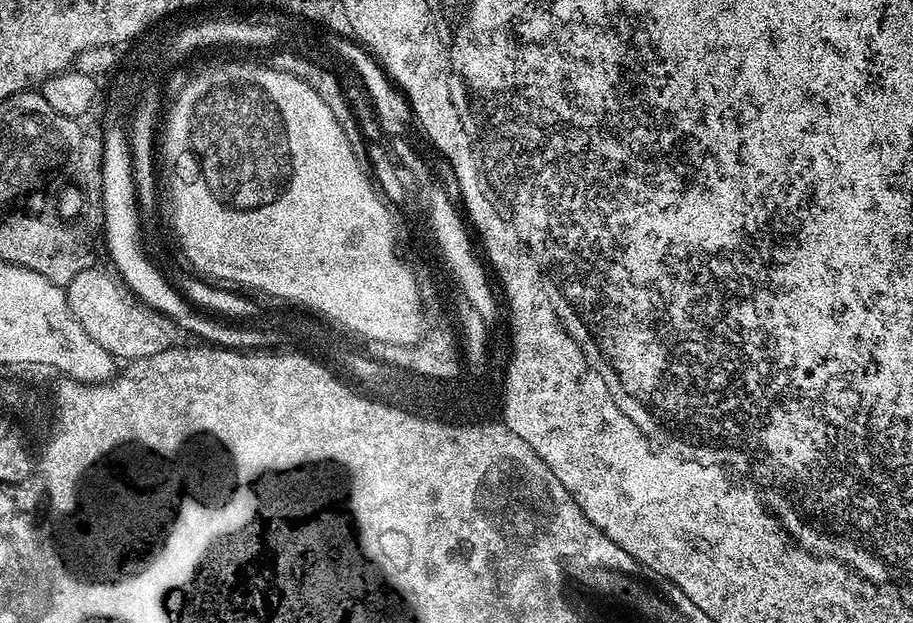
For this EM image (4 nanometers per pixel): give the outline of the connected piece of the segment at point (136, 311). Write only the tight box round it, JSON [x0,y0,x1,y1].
[66,266,178,362]

